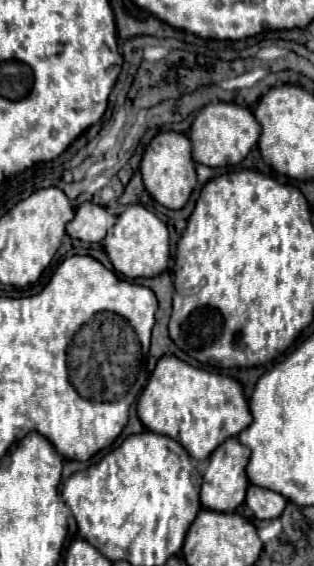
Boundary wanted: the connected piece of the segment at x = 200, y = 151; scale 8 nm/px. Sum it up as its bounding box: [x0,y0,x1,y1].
[189,103,261,167]

